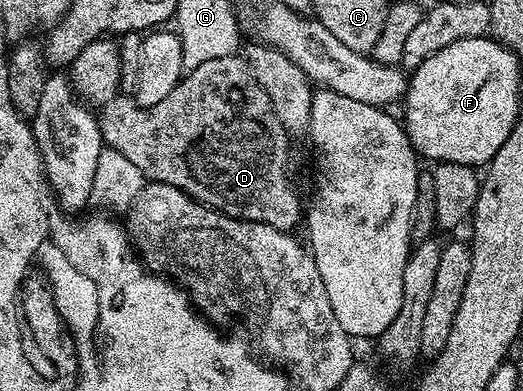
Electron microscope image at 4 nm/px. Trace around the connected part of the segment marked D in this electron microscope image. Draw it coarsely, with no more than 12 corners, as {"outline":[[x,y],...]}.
{"outline":[[246,57],[120,92],[104,147],[230,218],[300,225],[292,139]]}

